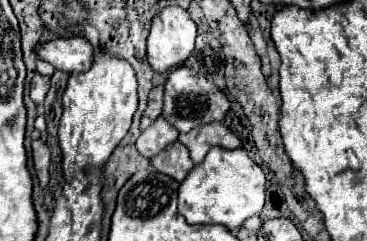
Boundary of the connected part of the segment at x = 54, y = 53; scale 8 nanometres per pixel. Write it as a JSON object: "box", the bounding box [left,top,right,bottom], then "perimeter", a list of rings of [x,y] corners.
{"box":[36,36,96,74],"perimeter":[[[72,36],[72,38],[56,38],[36,46],[36,54],[38,58],[48,60],[56,70],[78,74],[90,70],[96,48],[86,38]]]}

